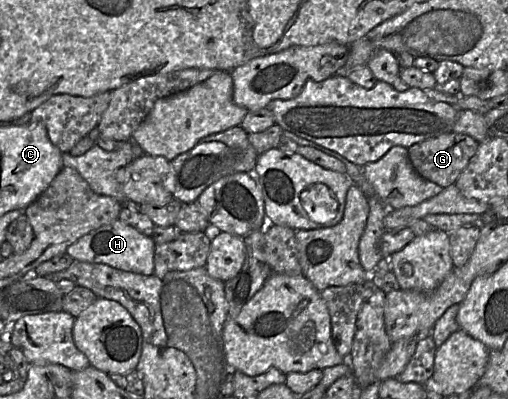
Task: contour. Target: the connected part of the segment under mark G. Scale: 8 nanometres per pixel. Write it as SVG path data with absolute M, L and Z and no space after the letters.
M452 132L418 142L407 149L416 172L444 189L455 183L478 146L471 136Z

